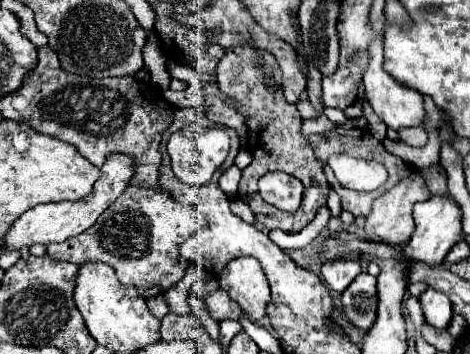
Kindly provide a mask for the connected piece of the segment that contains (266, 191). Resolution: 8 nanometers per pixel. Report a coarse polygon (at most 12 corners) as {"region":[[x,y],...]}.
{"region":[[280,172],[262,176],[258,190],[284,212],[300,206],[304,186]]}

